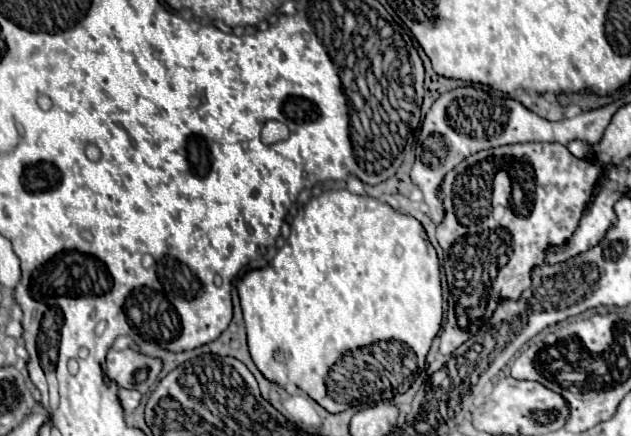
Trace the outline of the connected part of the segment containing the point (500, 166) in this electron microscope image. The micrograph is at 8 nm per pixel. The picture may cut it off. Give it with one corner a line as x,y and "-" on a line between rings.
559,143
485,149
445,175
441,183
445,219
437,225
449,283
447,323
439,335
443,355
463,345
471,337
469,329
487,323
501,299
515,301
531,287
531,269
543,265
549,247
573,235
599,175
601,165
573,157

